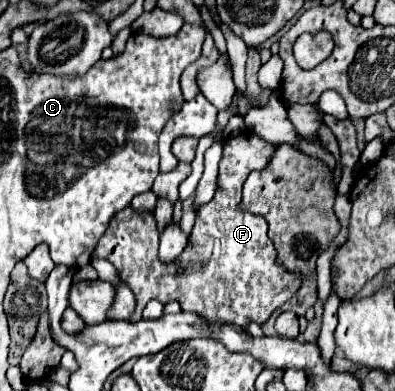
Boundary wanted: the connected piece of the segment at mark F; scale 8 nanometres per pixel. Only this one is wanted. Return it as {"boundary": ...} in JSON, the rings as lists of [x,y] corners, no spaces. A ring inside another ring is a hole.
{"boundary":[[[244,130],[238,136],[228,136],[222,142],[222,160],[220,160],[220,176],[218,176],[218,190],[214,198],[208,204],[202,204],[196,208],[196,224],[188,236],[188,246],[184,252],[178,256],[176,262],[162,262],[158,256],[158,230],[156,230],[156,220],[152,212],[140,212],[134,210],[132,206],[116,212],[100,238],[94,256],[108,260],[116,270],[118,276],[130,286],[130,290],[136,296],[136,310],[130,316],[130,322],[138,322],[142,316],[144,306],[156,298],[162,304],[178,300],[182,312],[192,312],[204,318],[208,324],[234,324],[248,332],[248,324],[264,324],[270,314],[280,308],[286,300],[290,300],[296,290],[302,284],[302,278],[298,272],[286,270],[282,264],[276,260],[276,250],[274,244],[268,240],[268,224],[262,216],[250,214],[240,208],[242,202],[242,184],[248,178],[250,172],[254,170],[264,170],[268,162],[272,160],[272,154],[276,152],[276,144],[270,144],[256,136],[252,130]]]}

